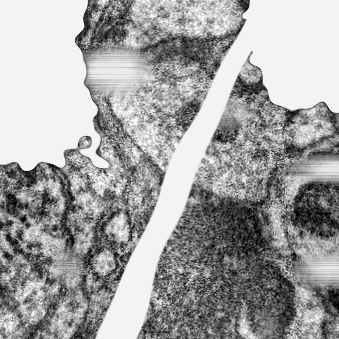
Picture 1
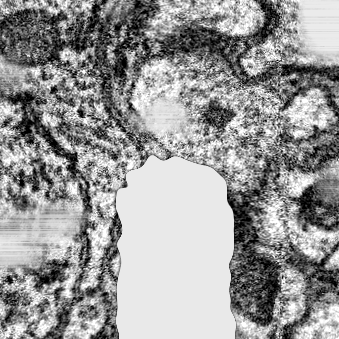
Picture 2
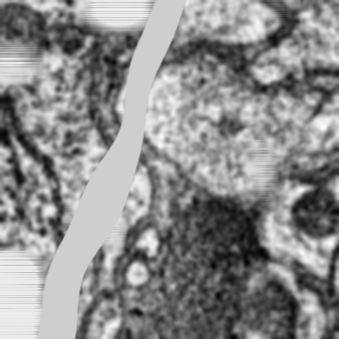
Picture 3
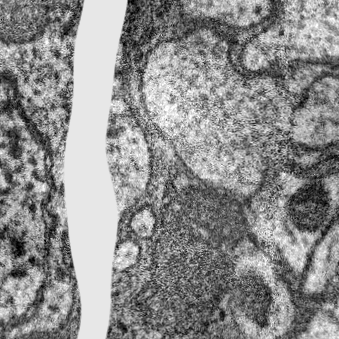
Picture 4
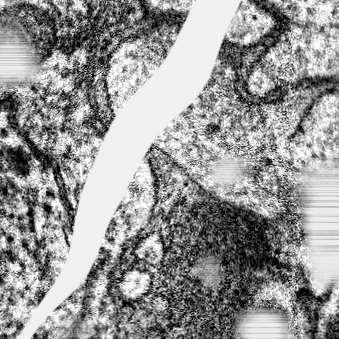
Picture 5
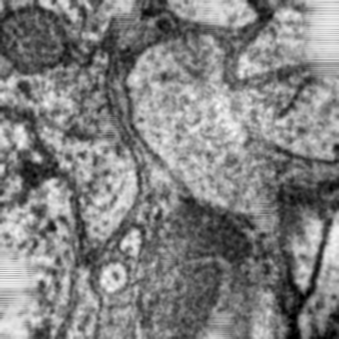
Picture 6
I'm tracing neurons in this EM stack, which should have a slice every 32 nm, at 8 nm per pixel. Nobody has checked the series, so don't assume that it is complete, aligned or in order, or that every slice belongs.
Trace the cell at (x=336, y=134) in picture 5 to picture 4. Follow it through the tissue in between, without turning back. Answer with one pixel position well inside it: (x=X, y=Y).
(x=336, y=110)

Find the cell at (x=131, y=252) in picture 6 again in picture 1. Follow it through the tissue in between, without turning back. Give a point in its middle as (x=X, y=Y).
(x=118, y=228)

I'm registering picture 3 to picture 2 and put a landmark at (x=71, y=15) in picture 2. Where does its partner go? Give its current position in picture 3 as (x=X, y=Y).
(x=60, y=14)

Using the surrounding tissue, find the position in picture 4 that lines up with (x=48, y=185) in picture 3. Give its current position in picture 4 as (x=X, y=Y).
(x=42, y=162)

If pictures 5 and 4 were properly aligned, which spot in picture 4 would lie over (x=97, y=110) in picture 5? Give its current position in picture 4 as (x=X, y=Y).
(x=131, y=106)

